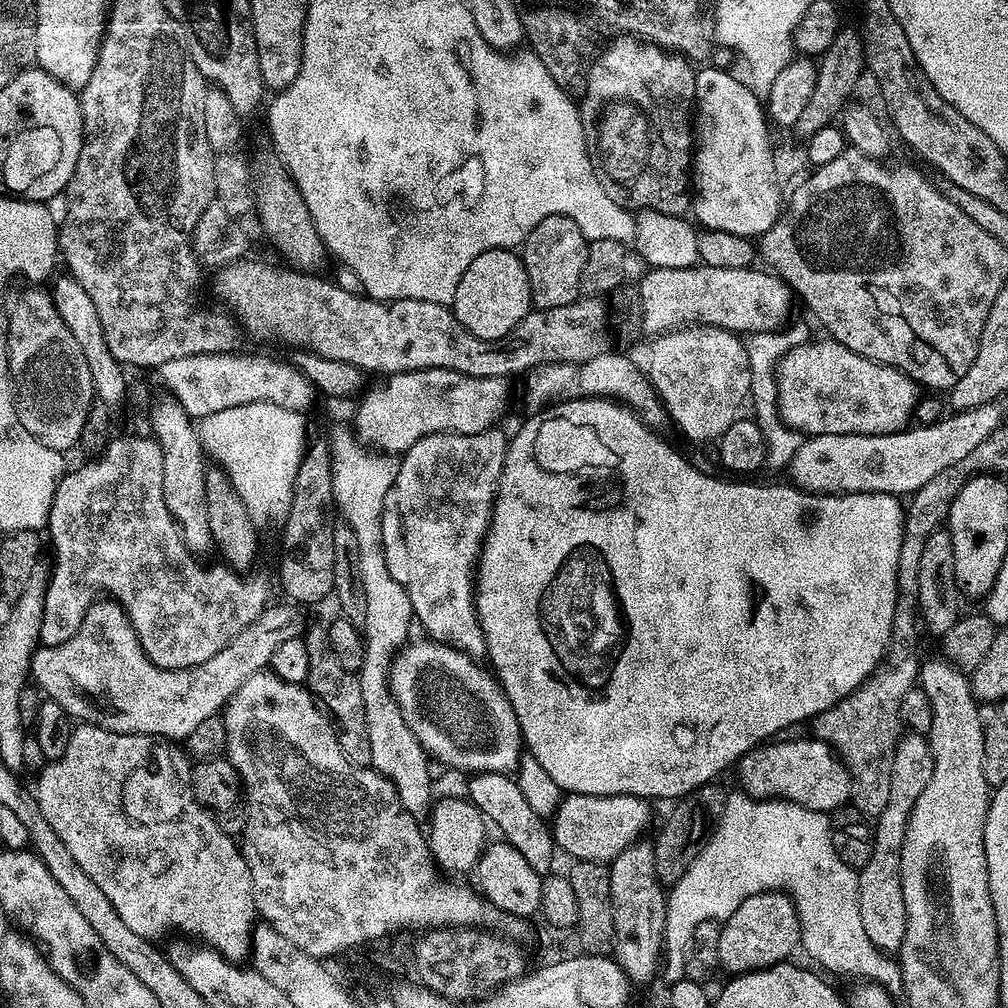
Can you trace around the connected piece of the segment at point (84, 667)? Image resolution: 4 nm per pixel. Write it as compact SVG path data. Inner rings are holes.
M111 598L97 600L100 601L89 605L84 612L82 626L66 643L37 647L32 655L31 681L47 699L57 702L75 721L94 724L112 733L138 733L139 736L158 736L173 742L185 741L202 722L221 713L239 686L271 663L274 650L290 638L301 637L308 625L297 605L273 603L213 658L194 667L162 669L150 662L142 650L124 608Z

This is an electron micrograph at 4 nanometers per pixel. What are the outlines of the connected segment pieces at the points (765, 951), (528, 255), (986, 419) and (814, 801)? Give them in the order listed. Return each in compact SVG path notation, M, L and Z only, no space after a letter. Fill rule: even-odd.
M779 890L759 892L750 898L746 898L746 902L742 902L742 906L738 906L738 910L734 910L734 914L730 914L730 918L723 921L720 928L721 938L718 943L719 967L724 972L725 970L728 971L728 974L756 972L760 968L769 968L771 964L787 961L791 957L788 955L800 948L800 919L796 913L796 907L788 894Z
M542 216L526 233L522 241L522 259L530 278L530 294L536 308L566 306L577 300L581 295L582 265L586 263L589 243L577 224L565 216Z
M992 401L959 409L934 423L915 425L888 435L863 436L860 432L809 435L801 439L786 472L792 475L791 483L805 492L882 492L910 496L934 475L966 458L997 429L1006 416L1001 404Z
M815 738L777 739L775 742L765 742L740 757L734 768L735 772L740 779L739 787L756 800L788 800L791 804L815 812L831 814L845 807L852 799L852 775L849 774L848 768L840 761L840 757L830 745Z

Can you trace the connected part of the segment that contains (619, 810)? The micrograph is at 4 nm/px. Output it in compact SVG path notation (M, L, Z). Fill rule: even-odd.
M568 794L560 801L560 807L552 813L550 817L550 831L552 839L556 842L556 847L561 853L569 852L573 861L578 860L598 860L601 862L611 862L618 854L622 854L622 850L626 850L626 846L635 844L637 840L645 835L644 831L648 828L648 823L652 820L652 812L648 809L649 801L638 796L587 796L586 794Z

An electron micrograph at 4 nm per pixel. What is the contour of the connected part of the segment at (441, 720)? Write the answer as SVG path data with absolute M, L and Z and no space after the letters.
M420 638L417 644L415 642L409 643L403 650L397 652L394 657L390 677L392 697L396 699L396 705L402 710L402 718L406 718L406 726L410 726L410 730L414 730L414 738L418 738L418 742L424 747L425 752L428 753L433 761L441 760L446 767L457 768L458 771L464 772L463 774L475 774L477 772L506 772L512 774L515 773L522 755L522 737L518 726L518 718L510 706L508 695L500 687L499 679L487 667L485 668L473 657L468 656L464 652L459 652L456 648L438 644L436 641L427 638Z

